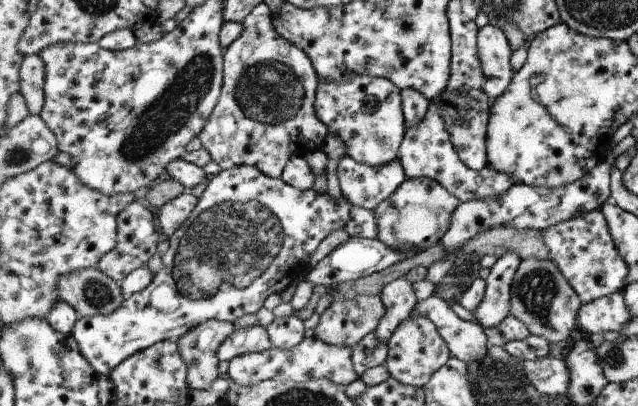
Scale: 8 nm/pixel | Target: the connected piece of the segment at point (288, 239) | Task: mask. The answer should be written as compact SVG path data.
M237 166L236 168L222 170L217 175L208 178L207 187L198 198L198 204L192 216L175 232L175 235L169 238L168 250L162 257L163 267L159 273L154 275L151 285L147 289L128 297L120 305L119 309L112 311L110 314L97 314L91 317L82 316L76 321L72 334L75 336L85 359L96 369L97 373L101 373L109 378L111 372L118 365L123 364L128 357L135 355L135 352L143 351L156 343L167 340L177 342L186 333L191 332L193 328L210 319L233 323L233 321L237 321L237 319L241 319L245 315L253 315L253 313L257 313L265 305L265 301L267 301L269 295L281 293L287 287L294 285L295 281L304 279L309 275L309 271L311 270L309 267L311 255L319 249L319 245L323 243L323 239L327 239L333 231L347 229L348 221L352 219L352 209L354 207L355 205L345 195L336 198L328 191L319 193L319 191L315 191L312 188L310 190L300 190L294 185L285 183L283 178L271 177L263 173L259 168L253 166Z

